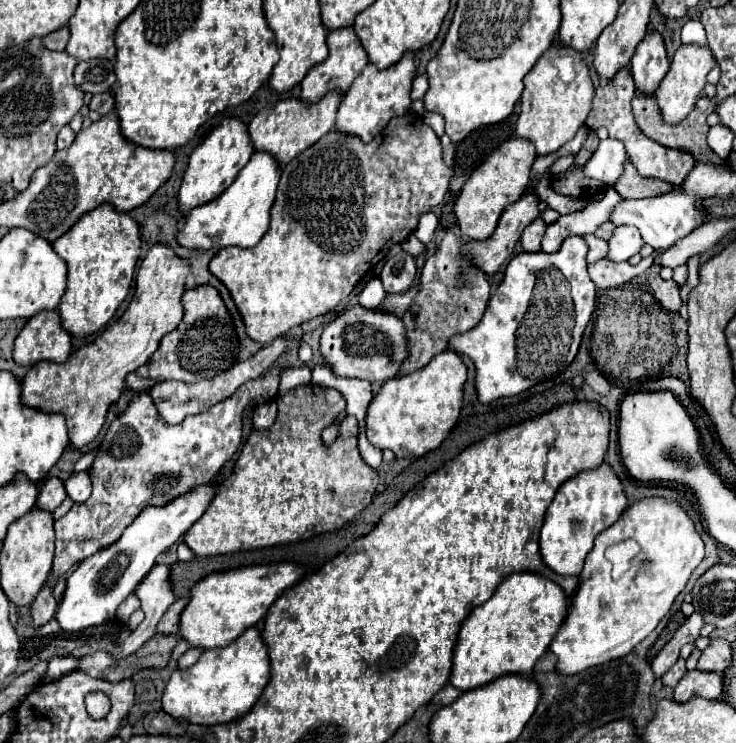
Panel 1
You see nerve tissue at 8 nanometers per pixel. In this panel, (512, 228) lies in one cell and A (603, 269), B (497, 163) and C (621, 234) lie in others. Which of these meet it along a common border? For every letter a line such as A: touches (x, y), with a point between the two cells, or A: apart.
A: apart
B: touches (498, 220)
C: apart

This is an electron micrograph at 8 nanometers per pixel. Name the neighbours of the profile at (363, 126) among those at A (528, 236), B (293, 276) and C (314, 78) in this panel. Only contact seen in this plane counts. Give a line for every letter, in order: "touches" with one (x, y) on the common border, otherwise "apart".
A: apart
B: touches (375, 135)
C: touches (357, 76)

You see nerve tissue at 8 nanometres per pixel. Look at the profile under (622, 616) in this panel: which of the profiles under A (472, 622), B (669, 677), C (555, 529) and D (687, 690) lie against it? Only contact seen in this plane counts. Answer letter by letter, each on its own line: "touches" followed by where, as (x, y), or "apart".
A: touches (560, 626)
B: apart
C: touches (594, 540)
D: apart

